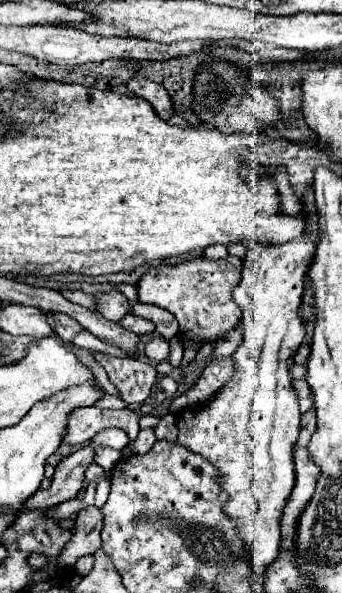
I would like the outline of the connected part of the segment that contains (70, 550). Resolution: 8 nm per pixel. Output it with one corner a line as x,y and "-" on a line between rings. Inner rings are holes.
89,506
81,510
75,518
75,534
59,556
61,568
73,568
81,556
95,554
101,548
101,528
103,528
101,508

